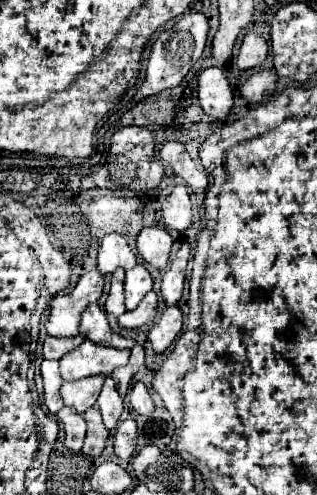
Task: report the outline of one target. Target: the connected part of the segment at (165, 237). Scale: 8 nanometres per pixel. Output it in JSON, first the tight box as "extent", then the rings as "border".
{"extent":[136,225,172,269],"border":[[[162,225],[144,227],[138,235],[136,247],[138,247],[138,251],[146,263],[150,263],[156,269],[164,269],[168,265],[172,237]]]}

